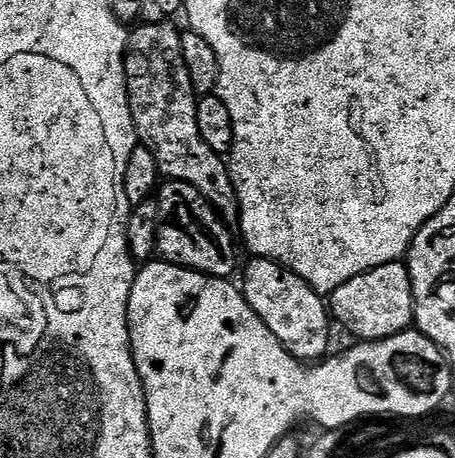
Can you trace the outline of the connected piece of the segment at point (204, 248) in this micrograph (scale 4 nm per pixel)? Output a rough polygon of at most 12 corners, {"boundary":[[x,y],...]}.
{"boundary":[[165,180],[156,255],[232,277],[230,225],[187,182]]}

